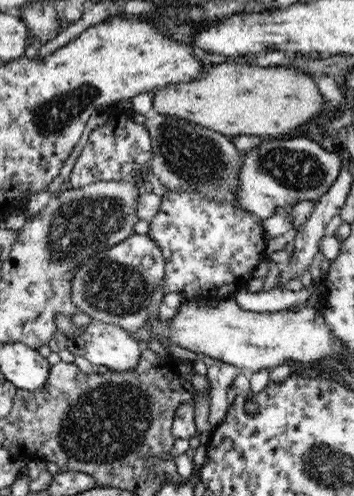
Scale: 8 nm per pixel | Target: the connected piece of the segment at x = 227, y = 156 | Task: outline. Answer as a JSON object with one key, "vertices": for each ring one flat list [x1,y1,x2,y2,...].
{"vertices":[[164,114,147,115,143,125,153,141,154,158,149,170,153,172,156,182,166,187,166,191,184,190,201,194,203,198,231,203,241,210,236,203,239,192,237,171,241,168,244,154,236,149,231,138,183,118]]}

